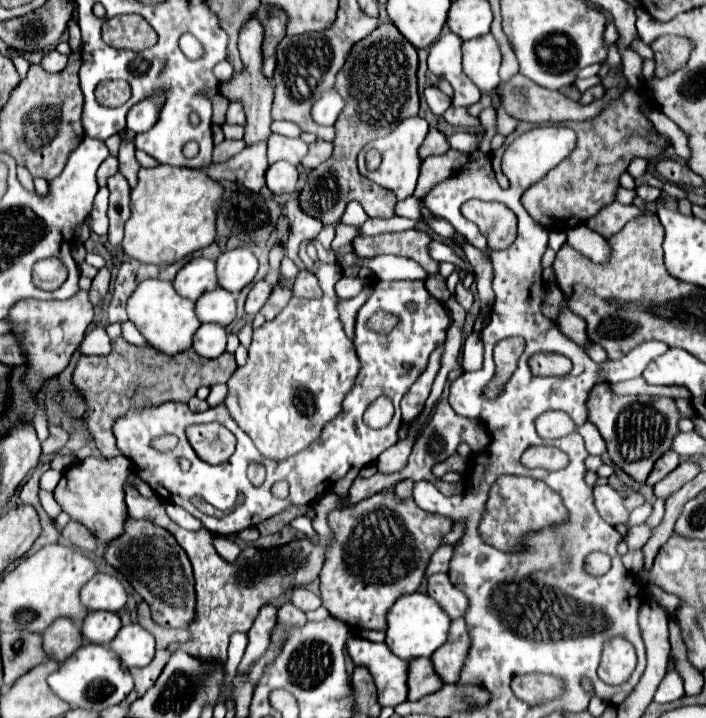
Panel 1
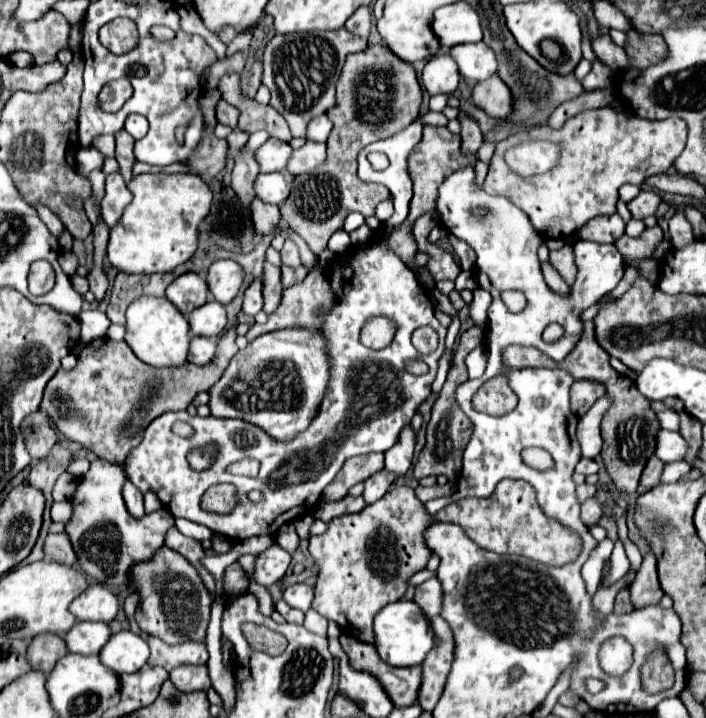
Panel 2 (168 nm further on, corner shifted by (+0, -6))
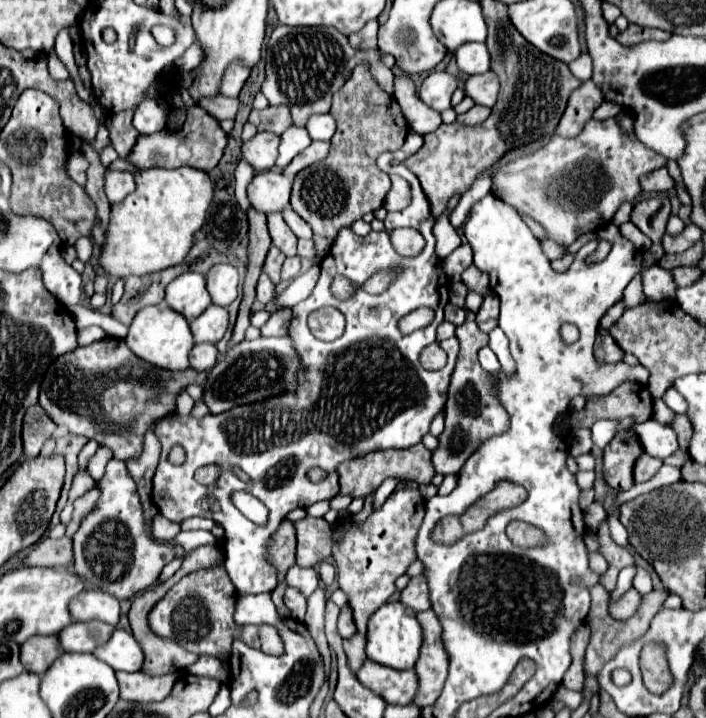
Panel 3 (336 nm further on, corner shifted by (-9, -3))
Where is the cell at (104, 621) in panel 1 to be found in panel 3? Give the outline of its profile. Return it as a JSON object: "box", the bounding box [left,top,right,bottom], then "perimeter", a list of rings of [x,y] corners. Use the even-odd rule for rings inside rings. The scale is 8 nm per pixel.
{"box":[58,621,114,653],"perimeter":[[[76,621],[64,627],[58,637],[64,651],[76,651],[76,653],[94,653],[96,647],[108,643],[114,627],[108,623],[98,621]]]}

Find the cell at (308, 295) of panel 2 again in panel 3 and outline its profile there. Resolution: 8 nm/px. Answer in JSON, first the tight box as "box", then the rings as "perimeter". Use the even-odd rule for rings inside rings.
{"box":[260,307,292,337],"perimeter":[[[284,307],[284,309],[272,313],[268,323],[260,331],[264,337],[282,337],[282,335],[288,335],[288,323],[290,321],[292,321],[292,309]]]}

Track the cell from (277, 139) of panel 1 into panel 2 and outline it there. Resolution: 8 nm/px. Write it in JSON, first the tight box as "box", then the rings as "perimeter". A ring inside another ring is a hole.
{"box":[255,138,293,172],"perimeter":[[[277,138],[265,140],[265,144],[255,150],[255,160],[259,162],[259,172],[283,170],[291,152],[293,152],[293,148],[287,142],[279,142]]]}

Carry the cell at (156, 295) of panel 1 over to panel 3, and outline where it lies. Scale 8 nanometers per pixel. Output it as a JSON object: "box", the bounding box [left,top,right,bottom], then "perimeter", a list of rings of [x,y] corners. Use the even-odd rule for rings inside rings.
{"box":[126,303,194,369],"perimeter":[[[164,303],[162,305],[150,305],[144,307],[136,313],[136,319],[130,325],[130,331],[126,335],[128,347],[144,361],[152,365],[160,365],[162,369],[186,369],[188,363],[188,353],[194,347],[194,335],[190,331],[188,321],[184,315],[180,315],[174,309],[168,309]]]}

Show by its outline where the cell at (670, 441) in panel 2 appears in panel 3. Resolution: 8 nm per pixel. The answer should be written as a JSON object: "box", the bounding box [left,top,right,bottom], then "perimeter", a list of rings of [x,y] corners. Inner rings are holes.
{"box":[636,419,680,459],"perimeter":[[[648,419],[640,425],[636,425],[636,433],[642,441],[642,447],[648,455],[658,457],[658,459],[666,459],[670,455],[674,455],[680,445],[678,445],[678,435],[670,425],[662,425],[656,423],[654,419]]]}

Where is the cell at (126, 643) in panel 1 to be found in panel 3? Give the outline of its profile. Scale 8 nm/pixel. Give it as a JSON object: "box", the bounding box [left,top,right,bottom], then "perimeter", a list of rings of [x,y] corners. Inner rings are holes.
{"box":[94,629,144,671],"perimeter":[[[116,629],[104,647],[94,651],[98,659],[116,671],[140,671],[144,665],[144,649],[130,631]]]}

